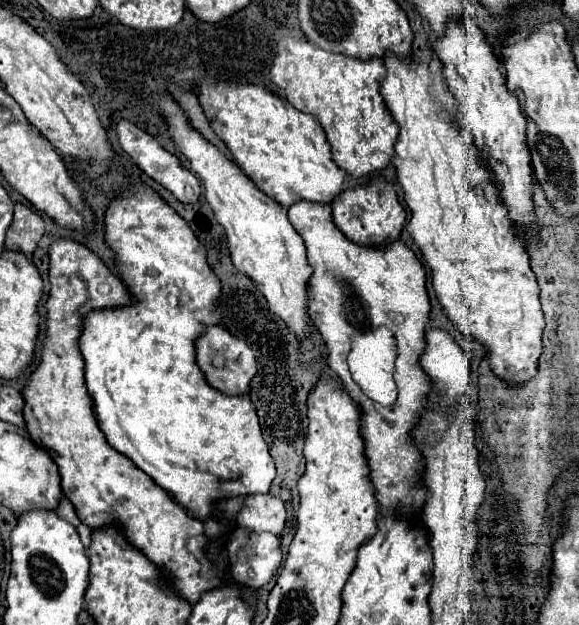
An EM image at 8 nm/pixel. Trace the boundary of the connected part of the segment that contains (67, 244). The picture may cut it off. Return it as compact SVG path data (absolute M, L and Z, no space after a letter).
M57 239L49 247L49 283L51 291L45 301L45 323L47 333L43 339L43 345L39 349L39 365L31 371L23 399L25 399L25 425L27 433L31 433L31 439L39 443L39 447L55 453L51 455L59 467L61 475L61 487L63 493L71 499L75 505L75 511L83 523L87 523L91 529L99 529L103 525L115 523L117 527L123 527L125 537L157 565L165 573L171 575L171 587L183 595L189 603L197 603L199 595L207 589L213 589L215 585L223 583L221 577L221 563L215 565L209 561L205 545L207 537L203 533L203 523L195 517L189 517L179 505L175 505L167 491L163 491L145 471L135 467L135 463L125 457L123 453L115 451L103 431L99 429L95 411L93 411L93 399L87 393L85 377L83 377L83 357L77 347L77 339L81 335L81 317L87 309L99 309L99 307L117 307L127 305L131 301L127 287L121 283L119 277L115 277L107 265L101 261L101 257L91 251L87 245L75 241L75 239Z

